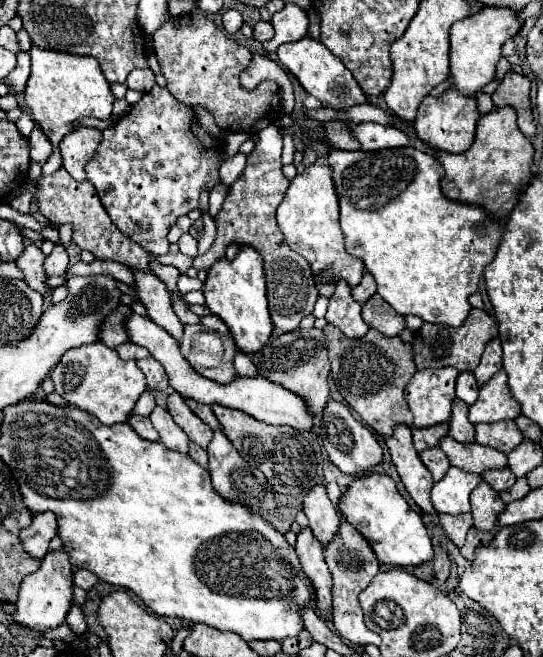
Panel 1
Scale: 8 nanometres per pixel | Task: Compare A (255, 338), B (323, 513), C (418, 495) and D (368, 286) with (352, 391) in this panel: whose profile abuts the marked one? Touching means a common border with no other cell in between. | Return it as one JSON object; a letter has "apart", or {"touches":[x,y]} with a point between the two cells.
{"A":"apart","B":"apart","C":{"touches":[396,426]},"D":"apart"}

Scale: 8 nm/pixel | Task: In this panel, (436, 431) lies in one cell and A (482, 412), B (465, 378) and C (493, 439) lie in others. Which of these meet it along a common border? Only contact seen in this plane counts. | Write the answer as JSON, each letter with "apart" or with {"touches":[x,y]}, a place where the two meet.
{"A":"apart","B":"apart","C":"apart"}

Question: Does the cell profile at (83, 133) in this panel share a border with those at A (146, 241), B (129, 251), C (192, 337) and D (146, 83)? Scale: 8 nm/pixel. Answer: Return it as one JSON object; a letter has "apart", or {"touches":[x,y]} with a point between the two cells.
{"A":{"touches":[92,156]},"B":{"touches":[72,176]},"C":"apart","D":"apart"}

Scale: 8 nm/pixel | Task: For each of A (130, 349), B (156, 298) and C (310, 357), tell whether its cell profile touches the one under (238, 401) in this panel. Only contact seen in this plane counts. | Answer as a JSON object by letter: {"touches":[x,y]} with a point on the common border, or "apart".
{"A":{"touches":[142,346]},"B":{"touches":[164,330]},"C":{"touches":[290,392]}}

